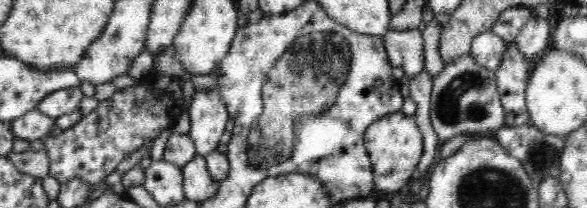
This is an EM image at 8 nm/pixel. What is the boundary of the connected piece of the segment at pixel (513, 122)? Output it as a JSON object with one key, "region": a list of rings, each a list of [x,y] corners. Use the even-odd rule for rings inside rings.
{"region":[[[511,43],[503,67],[496,72],[497,88],[507,113],[507,126],[519,127],[533,123],[527,106],[527,87],[533,70],[533,65],[517,50],[515,43]]]}

